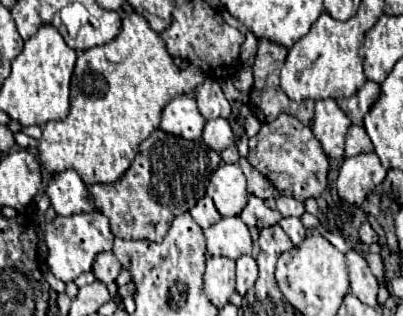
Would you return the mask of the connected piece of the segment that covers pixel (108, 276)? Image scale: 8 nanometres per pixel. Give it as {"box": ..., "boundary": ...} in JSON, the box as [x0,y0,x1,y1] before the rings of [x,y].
{"box":[93,253,121,295],"boundary":[[[101,253],[97,255],[95,263],[93,263],[93,275],[107,285],[109,293],[115,295],[117,293],[117,277],[121,273],[121,263],[113,253]]]}

